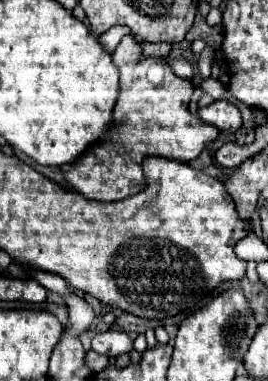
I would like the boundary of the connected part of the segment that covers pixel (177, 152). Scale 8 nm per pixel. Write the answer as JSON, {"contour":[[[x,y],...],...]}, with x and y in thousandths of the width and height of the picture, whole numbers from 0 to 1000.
{"contour":[[[485,92],[455,102],[418,155],[448,186],[448,255],[425,286],[410,360],[351,381],[306,417],[291,417],[291,428],[246,438],[239,449],[254,480],[321,522],[396,533],[448,528],[545,491],[530,449],[530,423],[545,412],[716,423],[821,354],[799,328],[754,323],[754,312],[709,297],[701,276],[724,239],[716,213],[657,202],[612,155],[545,150]]]}

